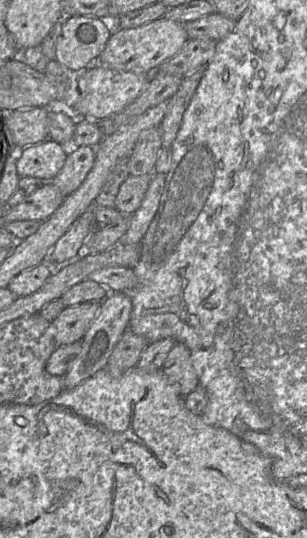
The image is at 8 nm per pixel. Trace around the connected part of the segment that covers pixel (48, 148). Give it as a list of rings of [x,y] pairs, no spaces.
[[[47,138],[16,152],[16,169],[20,177],[30,176],[50,182],[62,169],[68,149]]]

